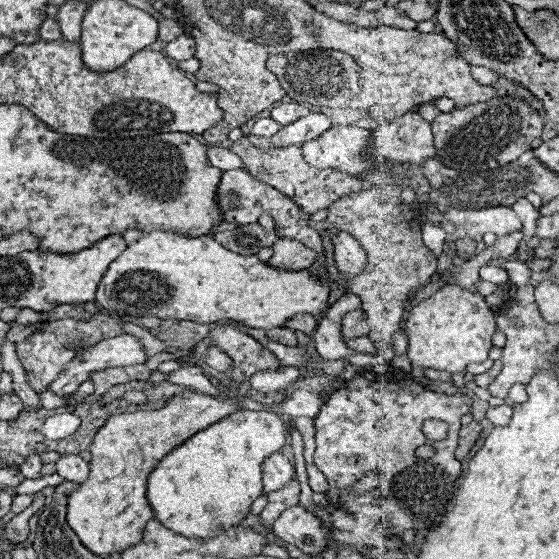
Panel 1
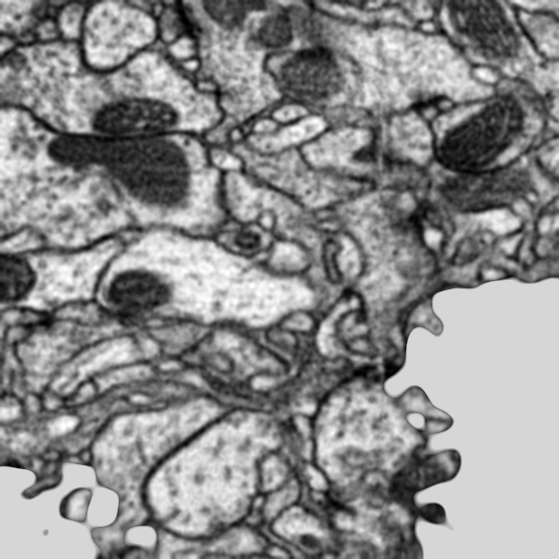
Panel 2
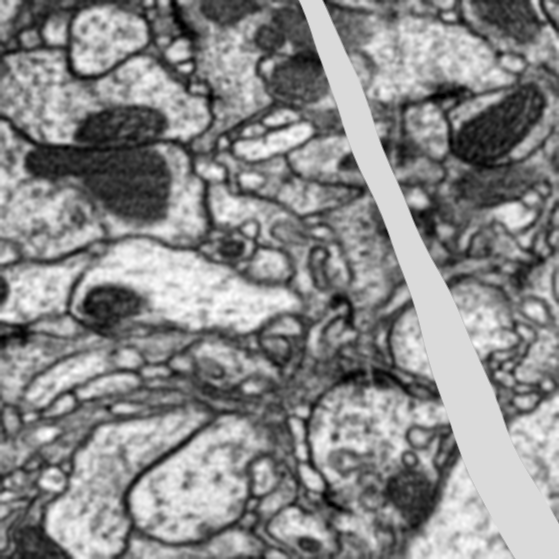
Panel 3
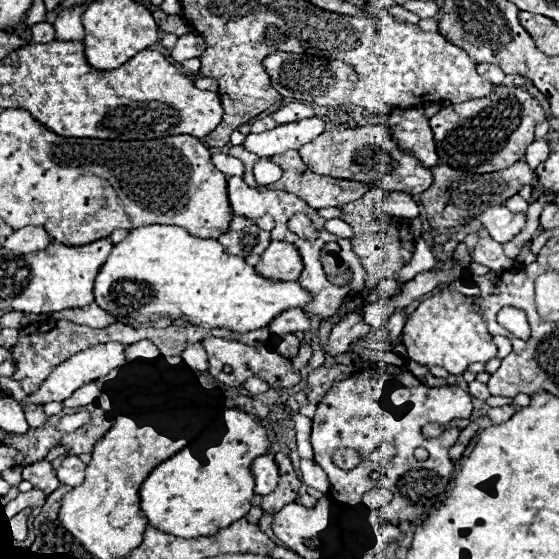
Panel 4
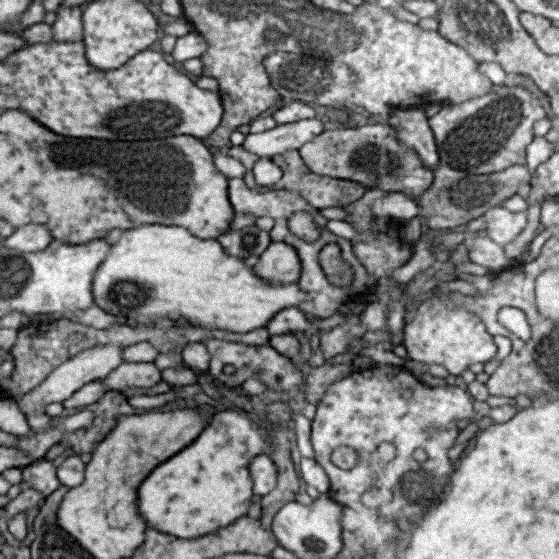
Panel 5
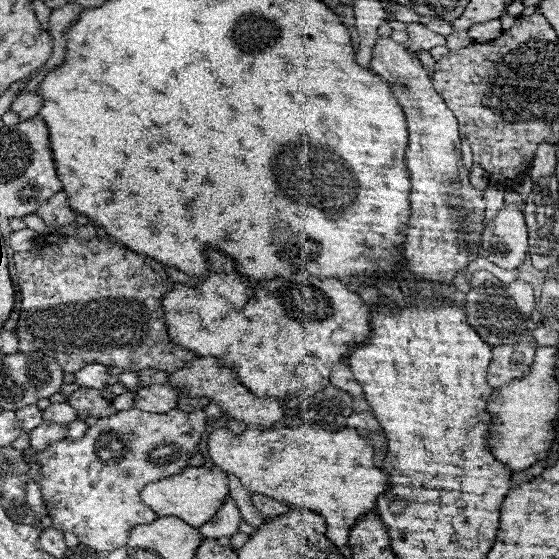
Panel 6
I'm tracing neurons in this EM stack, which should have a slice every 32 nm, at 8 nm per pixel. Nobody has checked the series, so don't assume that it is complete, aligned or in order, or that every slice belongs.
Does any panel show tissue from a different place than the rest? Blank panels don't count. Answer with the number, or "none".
6

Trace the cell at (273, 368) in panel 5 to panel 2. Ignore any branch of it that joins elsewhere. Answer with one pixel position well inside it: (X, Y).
(248, 359)

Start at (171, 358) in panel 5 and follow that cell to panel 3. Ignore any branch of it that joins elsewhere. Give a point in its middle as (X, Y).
(150, 372)

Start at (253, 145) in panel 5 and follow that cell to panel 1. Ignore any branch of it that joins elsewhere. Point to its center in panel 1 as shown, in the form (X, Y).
(314, 124)

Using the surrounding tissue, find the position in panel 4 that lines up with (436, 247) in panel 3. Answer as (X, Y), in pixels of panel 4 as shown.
(423, 253)

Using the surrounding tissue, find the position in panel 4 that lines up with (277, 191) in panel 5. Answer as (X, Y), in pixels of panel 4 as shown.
(277, 191)

